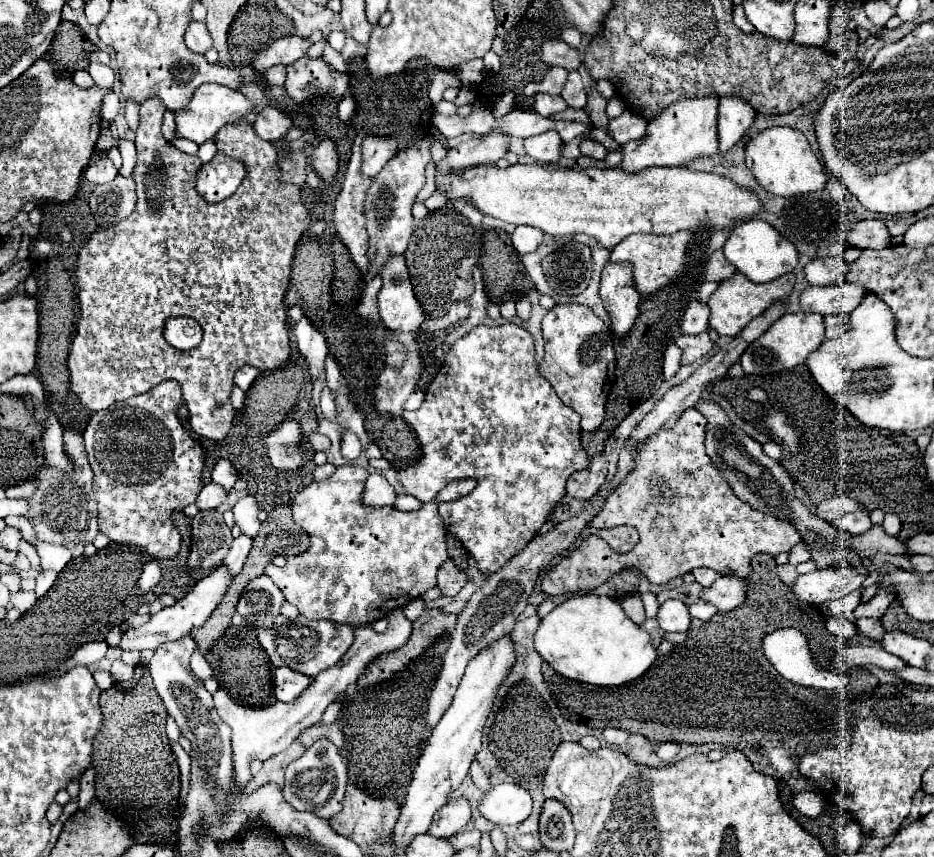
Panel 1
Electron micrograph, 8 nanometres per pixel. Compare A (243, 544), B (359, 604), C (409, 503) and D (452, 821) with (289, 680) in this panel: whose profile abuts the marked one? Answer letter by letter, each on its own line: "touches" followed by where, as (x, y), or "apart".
A: apart
B: apart
C: apart
D: apart

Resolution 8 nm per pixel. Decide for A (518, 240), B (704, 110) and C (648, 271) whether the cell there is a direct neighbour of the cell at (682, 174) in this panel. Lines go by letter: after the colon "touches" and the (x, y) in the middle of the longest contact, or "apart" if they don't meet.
A: touches (532, 226)
B: touches (648, 167)
C: touches (651, 233)

